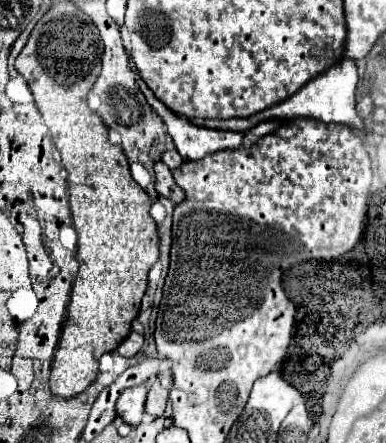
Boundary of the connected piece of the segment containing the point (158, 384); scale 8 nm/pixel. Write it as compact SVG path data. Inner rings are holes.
M164 372L162 376L158 376L158 380L152 384L148 398L146 398L146 412L154 418L164 414L166 402L168 402L168 392L170 392L170 384L172 384L172 374Z

